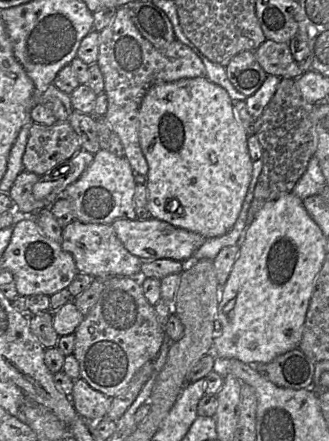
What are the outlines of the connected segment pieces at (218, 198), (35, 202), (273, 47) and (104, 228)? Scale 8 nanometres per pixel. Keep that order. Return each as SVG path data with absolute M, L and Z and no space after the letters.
M206 77L184 78L152 86L139 108L139 138L148 163L146 186L151 217L200 234L205 239L229 232L241 212L253 176L248 135L234 110L234 101Z
M23 170L15 179L8 195L13 201L13 207L21 212L38 212L46 207L44 199L36 199L32 193L35 183L40 181L41 176Z
M268 40L255 50L257 61L268 75L297 79L303 72L294 60L288 43Z
M75 219L63 227L62 237L62 248L72 254L79 272L98 278L141 277L143 261L124 247L112 224L83 223Z

